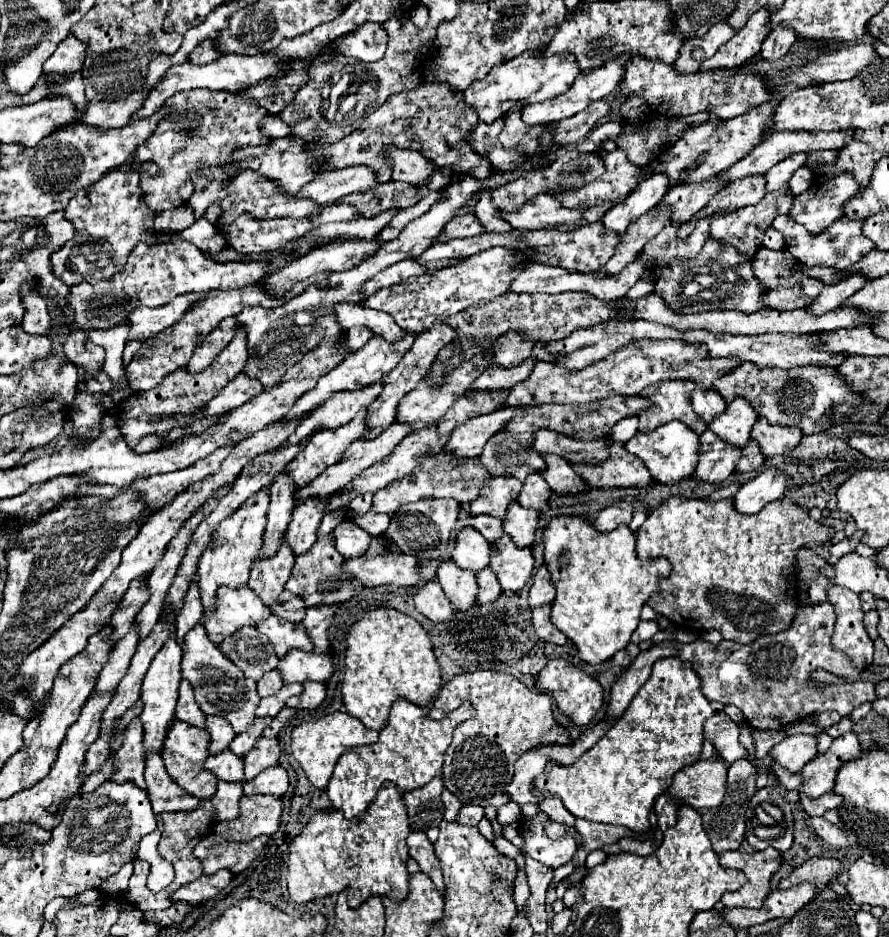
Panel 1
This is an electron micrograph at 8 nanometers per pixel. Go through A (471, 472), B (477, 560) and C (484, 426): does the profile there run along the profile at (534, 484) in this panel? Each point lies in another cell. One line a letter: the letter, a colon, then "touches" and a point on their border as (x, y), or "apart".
A: apart
B: apart
C: apart

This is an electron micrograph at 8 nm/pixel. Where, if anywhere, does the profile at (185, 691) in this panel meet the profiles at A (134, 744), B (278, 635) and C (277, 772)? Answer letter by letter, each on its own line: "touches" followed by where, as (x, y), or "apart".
A: apart
B: apart
C: apart

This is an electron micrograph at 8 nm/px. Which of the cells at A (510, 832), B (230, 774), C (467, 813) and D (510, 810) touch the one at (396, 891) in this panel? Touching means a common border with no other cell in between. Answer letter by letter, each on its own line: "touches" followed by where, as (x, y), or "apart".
A: apart
B: apart
C: apart
D: apart

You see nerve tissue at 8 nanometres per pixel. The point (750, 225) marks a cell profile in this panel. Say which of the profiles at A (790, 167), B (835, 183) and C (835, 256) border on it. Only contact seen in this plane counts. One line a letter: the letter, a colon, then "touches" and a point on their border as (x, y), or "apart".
A: touches (777, 189)
B: touches (791, 206)
C: touches (777, 215)

